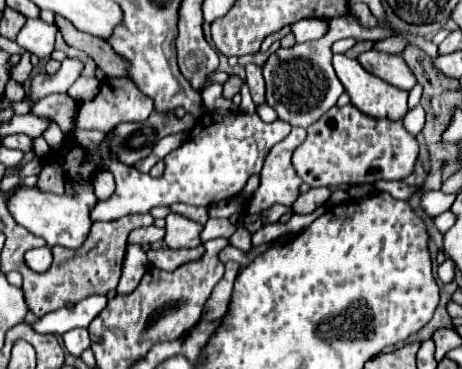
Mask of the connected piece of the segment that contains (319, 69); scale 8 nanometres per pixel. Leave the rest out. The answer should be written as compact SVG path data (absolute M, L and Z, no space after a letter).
M348 15L346 19L332 19L330 21L330 31L318 39L318 41L310 41L310 43L302 43L302 45L294 45L290 49L278 49L276 53L270 55L270 59L264 63L264 79L266 79L266 103L278 113L278 117L286 123L290 123L292 127L308 127L312 123L316 123L316 119L320 119L320 115L324 115L326 111L330 111L338 97L344 93L344 85L340 83L340 79L334 73L332 67L332 43L344 37L356 37L358 41L362 39L372 39L372 41L382 41L392 37L392 33L388 29L376 27L376 29L364 29L354 15Z

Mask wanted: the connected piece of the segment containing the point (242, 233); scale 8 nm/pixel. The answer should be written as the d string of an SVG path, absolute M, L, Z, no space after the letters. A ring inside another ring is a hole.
M240 227L240 229L236 229L236 233L230 237L230 243L232 243L234 247L238 247L240 251L248 253L248 251L252 251L252 249L254 249L254 245L252 245L250 237L252 237L252 235L250 235L244 227Z

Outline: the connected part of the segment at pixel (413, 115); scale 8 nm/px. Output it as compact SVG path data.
M418 105L416 109L410 109L406 115L404 115L404 127L412 133L412 135L418 135L424 127L424 121L426 121L426 113L424 109Z

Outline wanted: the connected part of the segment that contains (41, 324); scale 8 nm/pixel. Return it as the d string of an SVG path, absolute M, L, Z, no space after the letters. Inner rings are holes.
M92 295L88 299L82 299L74 307L62 307L58 311L52 311L44 315L42 319L30 323L36 333L54 333L54 335L64 335L66 331L74 327L88 327L92 319L106 307L106 297L104 295Z

